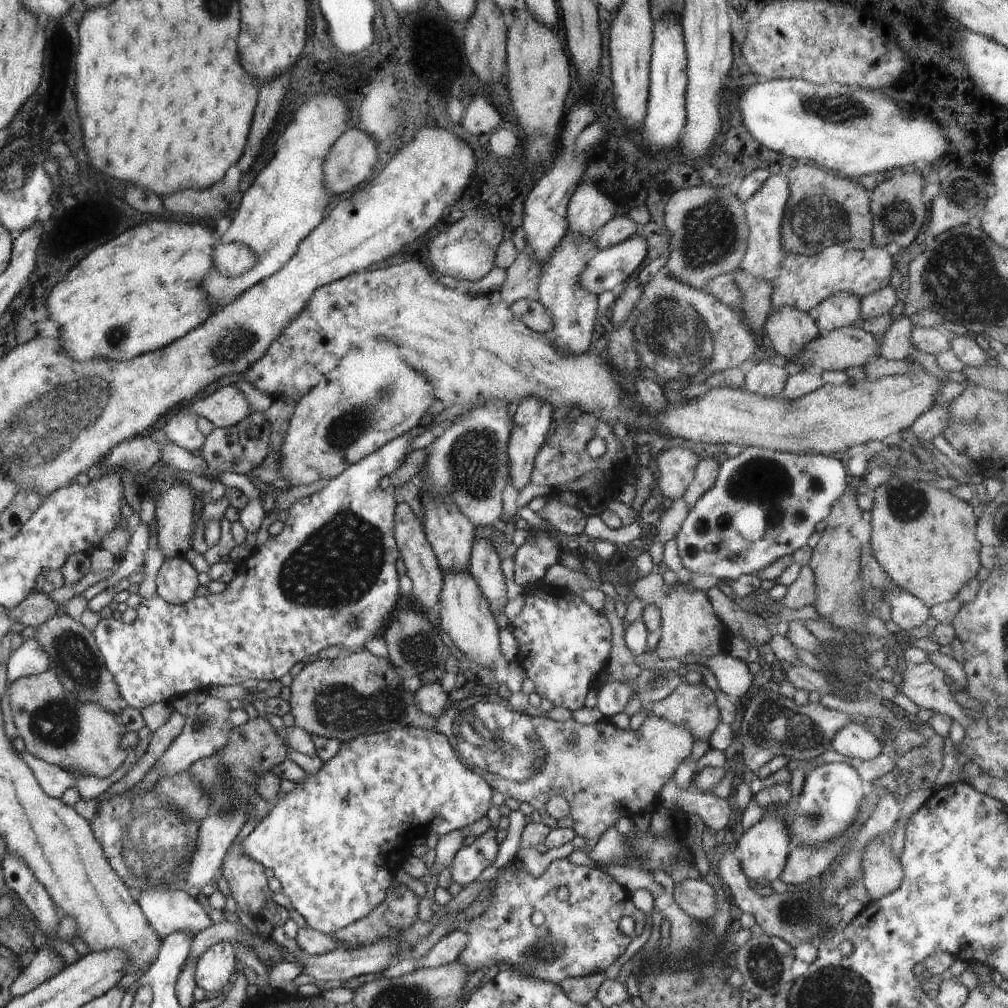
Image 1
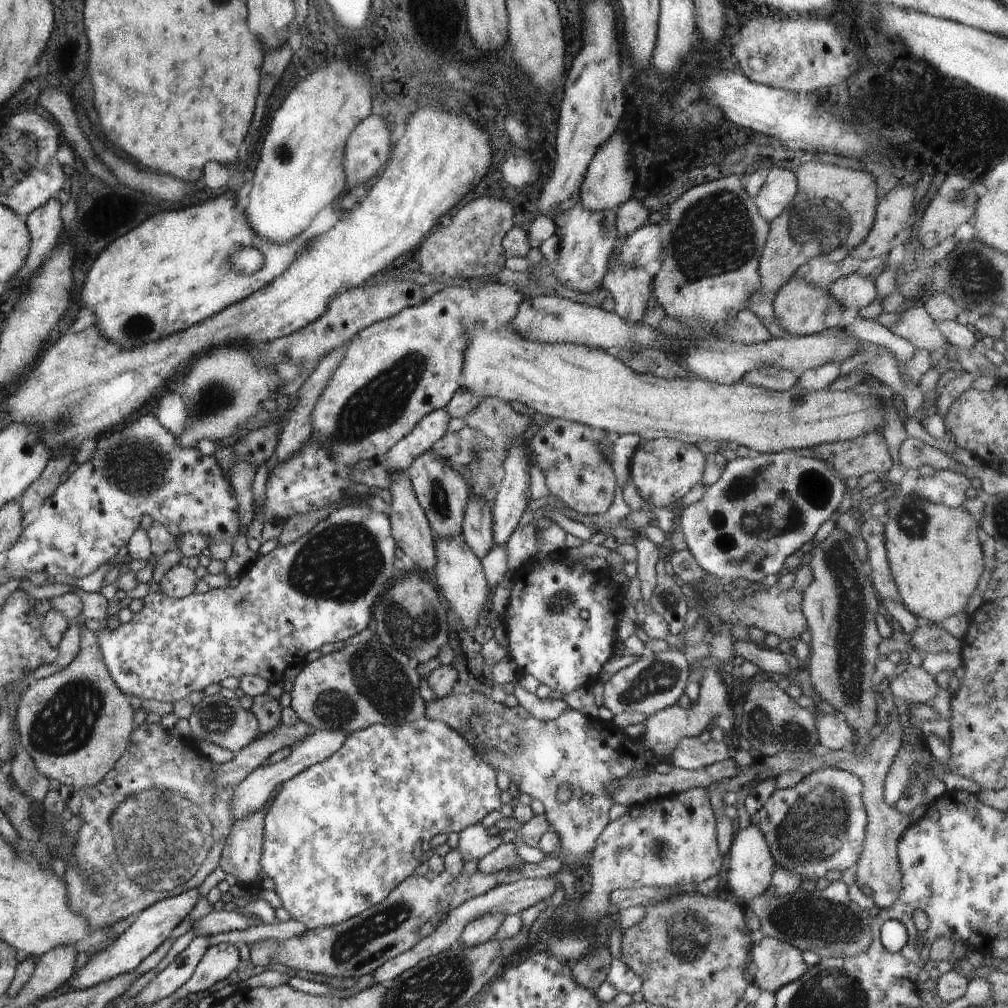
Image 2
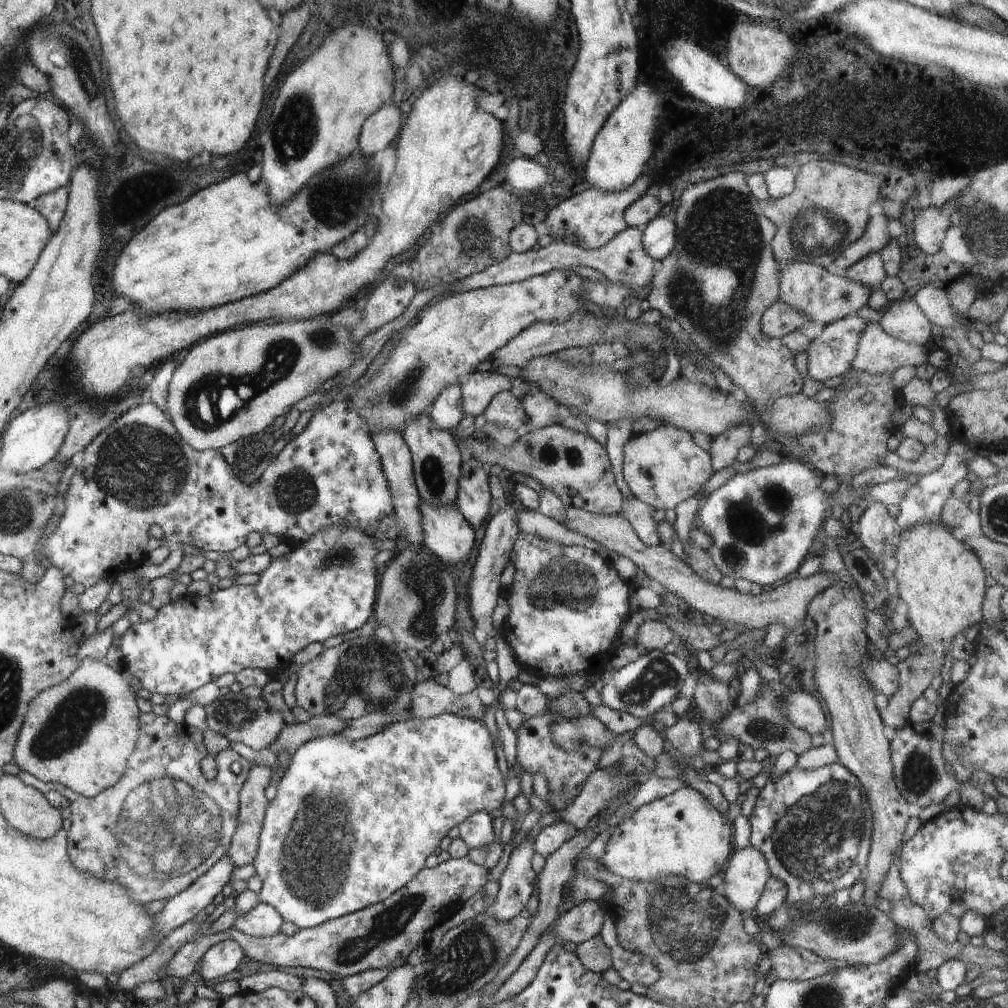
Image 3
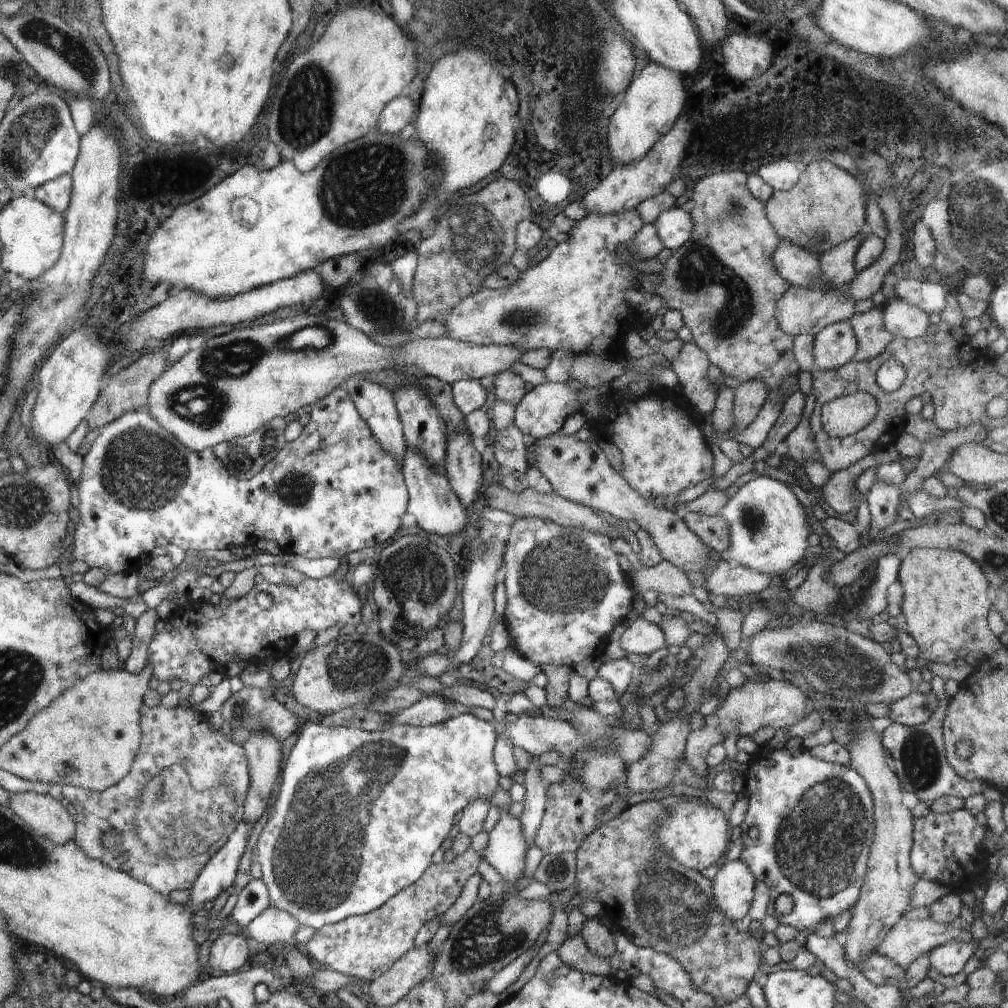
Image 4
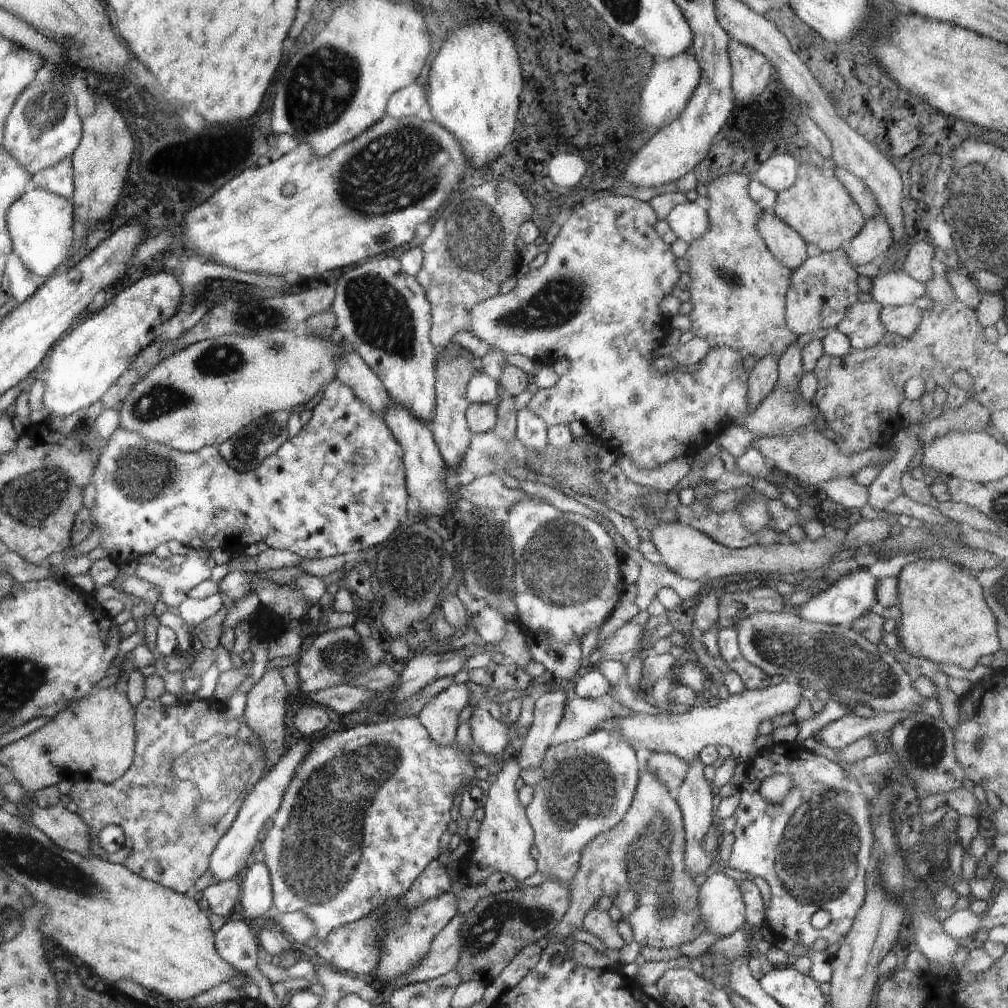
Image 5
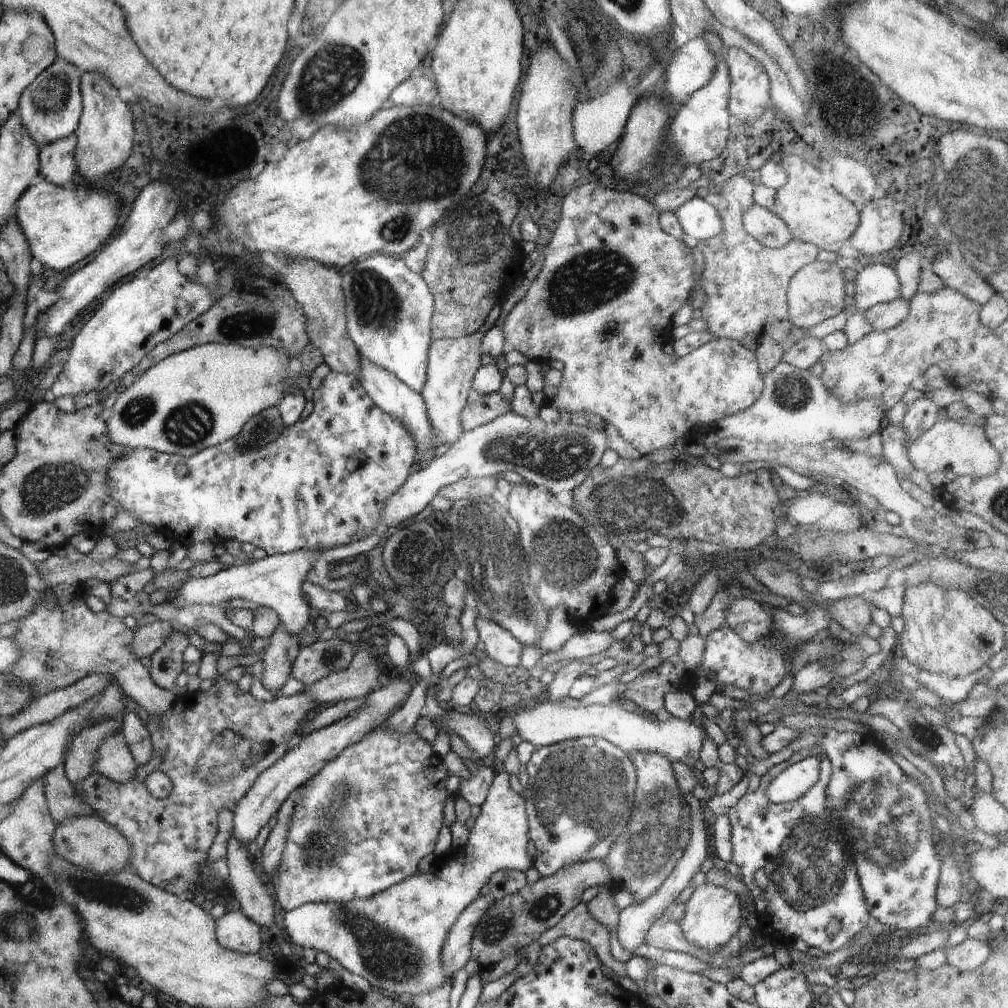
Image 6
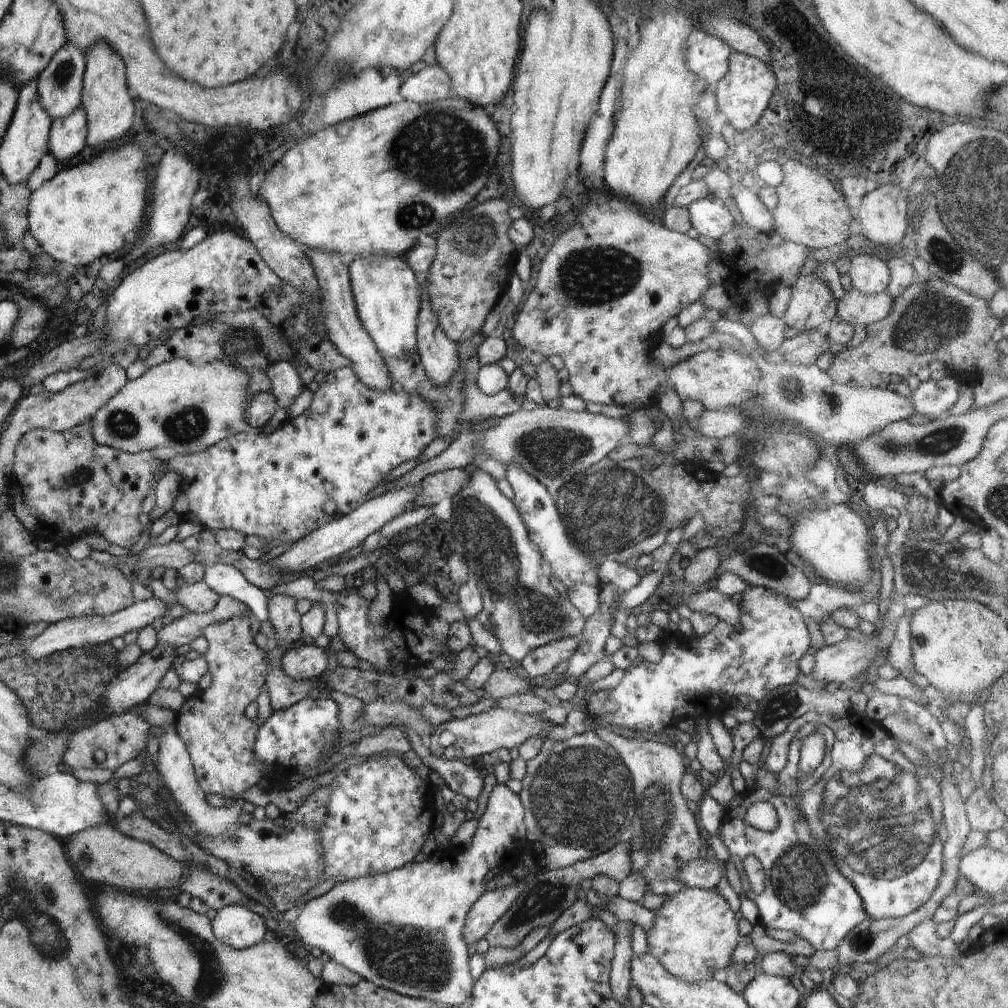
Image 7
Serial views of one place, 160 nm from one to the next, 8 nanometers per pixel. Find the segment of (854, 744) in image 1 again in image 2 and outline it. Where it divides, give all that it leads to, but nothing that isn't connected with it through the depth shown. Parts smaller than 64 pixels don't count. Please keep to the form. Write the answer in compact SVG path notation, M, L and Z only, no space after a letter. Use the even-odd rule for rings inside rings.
M841 712L822 713L816 728L818 728L818 735L820 736L819 742L829 751L836 752L844 746L854 747L856 732L852 730L852 726L848 724Z

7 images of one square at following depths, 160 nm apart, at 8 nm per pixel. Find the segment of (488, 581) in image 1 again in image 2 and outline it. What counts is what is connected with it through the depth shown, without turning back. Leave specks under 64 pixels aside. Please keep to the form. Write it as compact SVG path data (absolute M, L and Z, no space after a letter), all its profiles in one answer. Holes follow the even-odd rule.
M470 494L461 534L467 546L480 560L493 548L491 497Z

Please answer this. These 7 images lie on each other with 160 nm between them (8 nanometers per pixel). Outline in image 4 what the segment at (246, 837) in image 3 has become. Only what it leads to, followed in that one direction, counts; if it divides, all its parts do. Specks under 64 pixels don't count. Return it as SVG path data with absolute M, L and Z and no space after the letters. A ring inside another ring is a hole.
M252 732L243 744L250 786L243 807L243 821L252 828L264 814L282 762L282 744L268 732Z

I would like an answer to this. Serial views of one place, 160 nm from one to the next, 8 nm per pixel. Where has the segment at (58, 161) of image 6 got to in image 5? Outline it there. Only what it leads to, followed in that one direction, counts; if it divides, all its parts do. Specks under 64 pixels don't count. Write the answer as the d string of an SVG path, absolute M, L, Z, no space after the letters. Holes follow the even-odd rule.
M71 157L64 158L54 167L45 168L31 175L34 188L56 193L67 199L74 198L74 161Z

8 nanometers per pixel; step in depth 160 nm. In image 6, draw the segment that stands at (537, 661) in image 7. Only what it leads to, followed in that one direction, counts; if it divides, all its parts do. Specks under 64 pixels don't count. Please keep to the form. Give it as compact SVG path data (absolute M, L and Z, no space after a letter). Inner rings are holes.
M580 630L578 634L574 634L564 643L564 646L556 652L548 652L543 654L542 660L536 664L536 668L532 670L532 676L540 676L542 670L546 671L546 668L554 662L568 662L568 660L580 660L582 658L588 658L592 655L605 652L612 643L616 640L612 631L597 632L593 630Z

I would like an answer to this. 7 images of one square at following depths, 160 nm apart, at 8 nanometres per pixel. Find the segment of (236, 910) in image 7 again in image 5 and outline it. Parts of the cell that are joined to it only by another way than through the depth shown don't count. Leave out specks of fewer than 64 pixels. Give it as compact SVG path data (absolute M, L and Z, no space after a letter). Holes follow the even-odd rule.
M227 918L223 926L214 933L215 950L232 968L240 972L243 977L250 978L254 982L262 977L257 968L257 960L261 957L254 935L250 931L248 920L244 918Z

